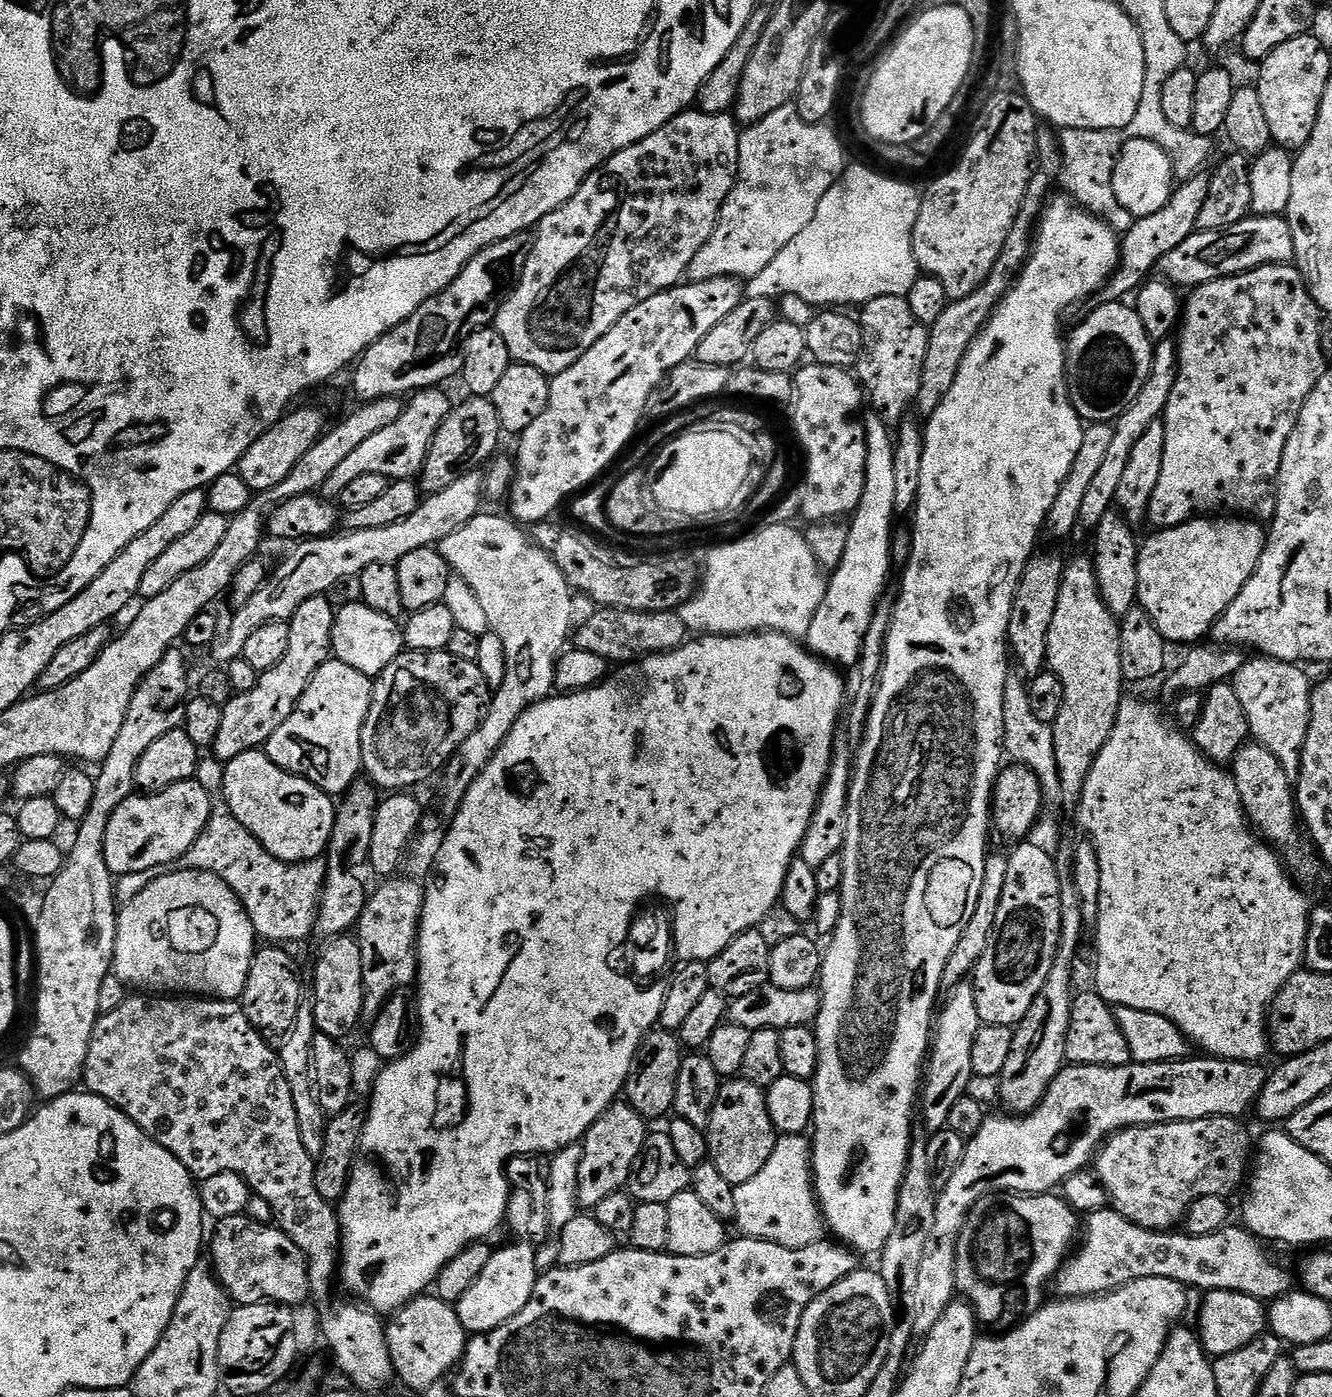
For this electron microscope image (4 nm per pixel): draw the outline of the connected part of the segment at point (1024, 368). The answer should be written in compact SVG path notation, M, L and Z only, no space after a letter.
M1067 195L1058 196L1045 207L1038 222L1028 265L1016 279L1013 288L1006 293L1003 302L996 307L983 330L974 338L970 350L966 350L966 358L962 358L962 366L958 366L958 378L954 378L950 394L946 394L942 406L938 406L938 410L934 410L934 414L927 417L926 427L923 429L920 498L914 509L916 525L910 528L912 549L909 550L907 561L903 565L905 568L904 577L900 580L900 597L892 608L892 621L884 643L884 664L880 668L876 696L872 700L872 711L868 716L867 732L852 766L845 842L843 851L839 854L842 862L840 917L836 931L830 937L832 945L823 949L820 962L820 1012L816 1015L814 1025L818 1067L812 1084L814 1114L810 1147L812 1183L827 1231L832 1231L831 1235L839 1243L857 1254L883 1252L890 1234L894 1231L900 1189L904 1187L912 1151L912 1111L917 1111L918 1097L922 1092L922 1069L925 1067L930 1041L934 1035L934 1013L942 996L944 971L946 964L950 962L950 954L954 954L954 946L958 946L962 938L962 930L966 930L970 918L974 918L974 906L978 906L978 894L982 890L984 862L990 852L988 828L990 832L992 794L996 790L996 777L1002 771L1000 759L1005 759L1006 756L1004 691L1010 675L1010 645L1006 639L1010 614L1022 574L1037 551L1036 539L1040 536L1040 528L1042 532L1048 511L1054 506L1054 498L1058 498L1058 490L1062 490L1070 474L1070 466L1074 466L1074 458L1078 458L1078 450L1082 450L1086 424L1076 413L1070 399L1070 385L1066 375L1068 353L1065 337L1060 337L1060 319L1067 308L1082 303L1087 296L1092 296L1095 292L1097 295L1108 283L1112 273L1119 268L1122 259L1122 240L1115 228L1111 228L1099 216L1093 216L1088 209L1077 206Z

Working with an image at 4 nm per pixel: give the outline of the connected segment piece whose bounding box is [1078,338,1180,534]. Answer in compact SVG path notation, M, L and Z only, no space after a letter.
M1175 339L1161 340L1153 347L1152 365L1150 374L1146 378L1146 386L1142 386L1142 394L1138 394L1138 398L1130 406L1130 410L1126 410L1126 414L1122 414L1114 422L1114 439L1110 442L1106 459L1102 461L1102 466L1098 469L1093 481L1090 482L1089 489L1086 490L1086 499L1082 501L1078 525L1081 533L1083 531L1088 534L1095 533L1102 518L1115 505L1118 486L1122 482L1122 474L1130 462L1130 453L1134 450L1134 445L1138 443L1138 438L1142 438L1142 434L1146 434L1146 429L1163 417L1166 402L1170 402L1170 394L1174 390L1176 368L1179 364L1180 353Z

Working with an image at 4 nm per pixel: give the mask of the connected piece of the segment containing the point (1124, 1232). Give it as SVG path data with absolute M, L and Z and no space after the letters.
M1111 1207L1093 1212L1087 1217L1088 1225L1083 1225L1082 1239L1071 1253L1064 1267L1056 1273L1054 1292L1060 1298L1083 1298L1085 1296L1103 1296L1106 1292L1137 1282L1171 1282L1185 1289L1200 1288L1201 1293L1227 1292L1242 1293L1261 1302L1271 1302L1287 1295L1293 1287L1289 1272L1274 1262L1255 1236L1247 1229L1229 1224L1218 1234L1190 1236L1180 1230L1152 1232L1149 1228L1130 1222Z

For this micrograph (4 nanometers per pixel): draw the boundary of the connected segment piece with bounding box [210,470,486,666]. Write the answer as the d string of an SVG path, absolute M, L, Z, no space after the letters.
M480 470L467 472L458 478L458 482L446 486L446 490L428 496L410 518L402 518L402 522L394 522L394 526L382 526L382 530L348 530L345 536L333 534L323 536L321 540L303 541L297 547L300 549L277 572L275 569L261 588L252 592L250 602L235 609L232 621L229 624L227 621L222 635L210 649L210 655L220 666L239 660L252 634L264 626L291 621L294 613L310 598L331 593L344 581L357 579L362 570L366 570L366 566L374 566L374 562L396 565L414 550L439 545L450 534L462 530L466 522L481 515L480 503L486 500L484 477L485 473Z

